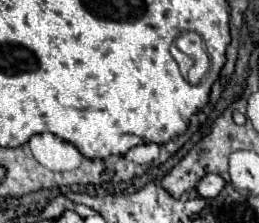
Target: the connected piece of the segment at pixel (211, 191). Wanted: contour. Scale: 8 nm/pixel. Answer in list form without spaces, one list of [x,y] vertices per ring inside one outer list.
[[[206,174],[198,184],[196,184],[196,194],[200,198],[214,198],[222,192],[224,180],[218,174]]]

